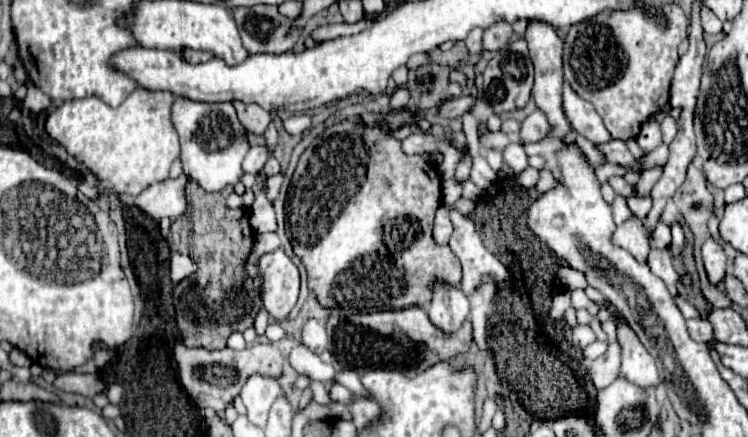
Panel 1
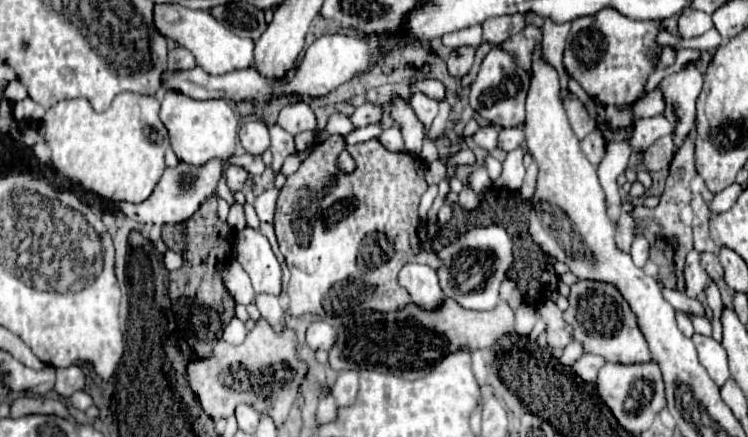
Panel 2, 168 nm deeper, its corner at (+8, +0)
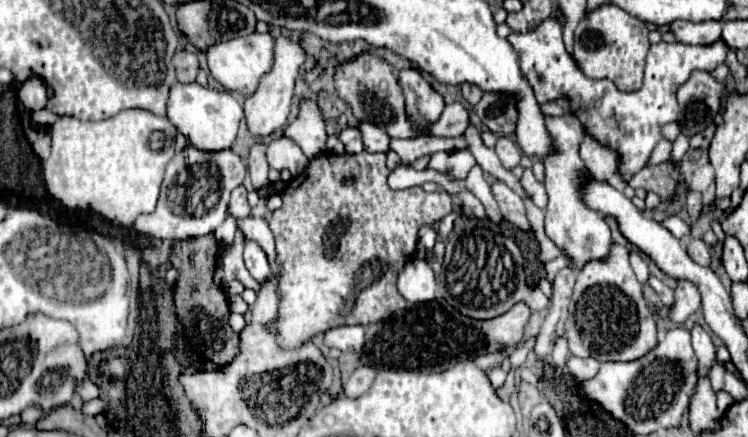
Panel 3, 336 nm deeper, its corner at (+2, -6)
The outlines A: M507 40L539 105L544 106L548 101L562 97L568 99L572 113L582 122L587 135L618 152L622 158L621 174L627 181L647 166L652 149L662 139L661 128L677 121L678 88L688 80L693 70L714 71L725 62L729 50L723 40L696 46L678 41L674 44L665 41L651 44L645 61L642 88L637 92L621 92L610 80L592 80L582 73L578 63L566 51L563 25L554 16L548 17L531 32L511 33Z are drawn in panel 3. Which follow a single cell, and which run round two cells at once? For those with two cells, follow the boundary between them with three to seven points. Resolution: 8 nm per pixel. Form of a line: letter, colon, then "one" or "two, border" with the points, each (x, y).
A: one

